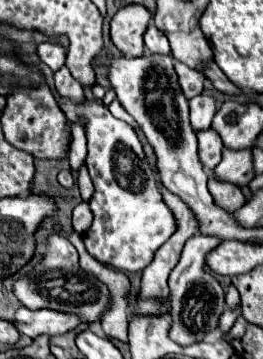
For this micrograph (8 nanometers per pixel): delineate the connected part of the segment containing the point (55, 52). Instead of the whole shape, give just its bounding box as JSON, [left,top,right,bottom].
[37,40,67,72]

